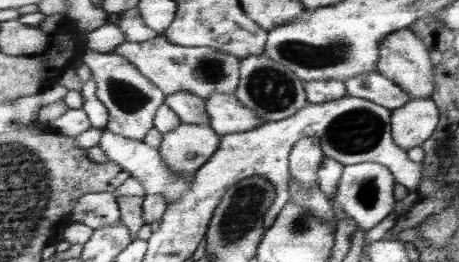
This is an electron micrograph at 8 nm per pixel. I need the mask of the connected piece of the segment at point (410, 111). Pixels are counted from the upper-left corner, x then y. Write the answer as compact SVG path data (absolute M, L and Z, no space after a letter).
M431 98L411 99L407 104L392 112L393 140L397 146L409 151L411 148L422 146L431 139L440 124L440 111L438 104Z

